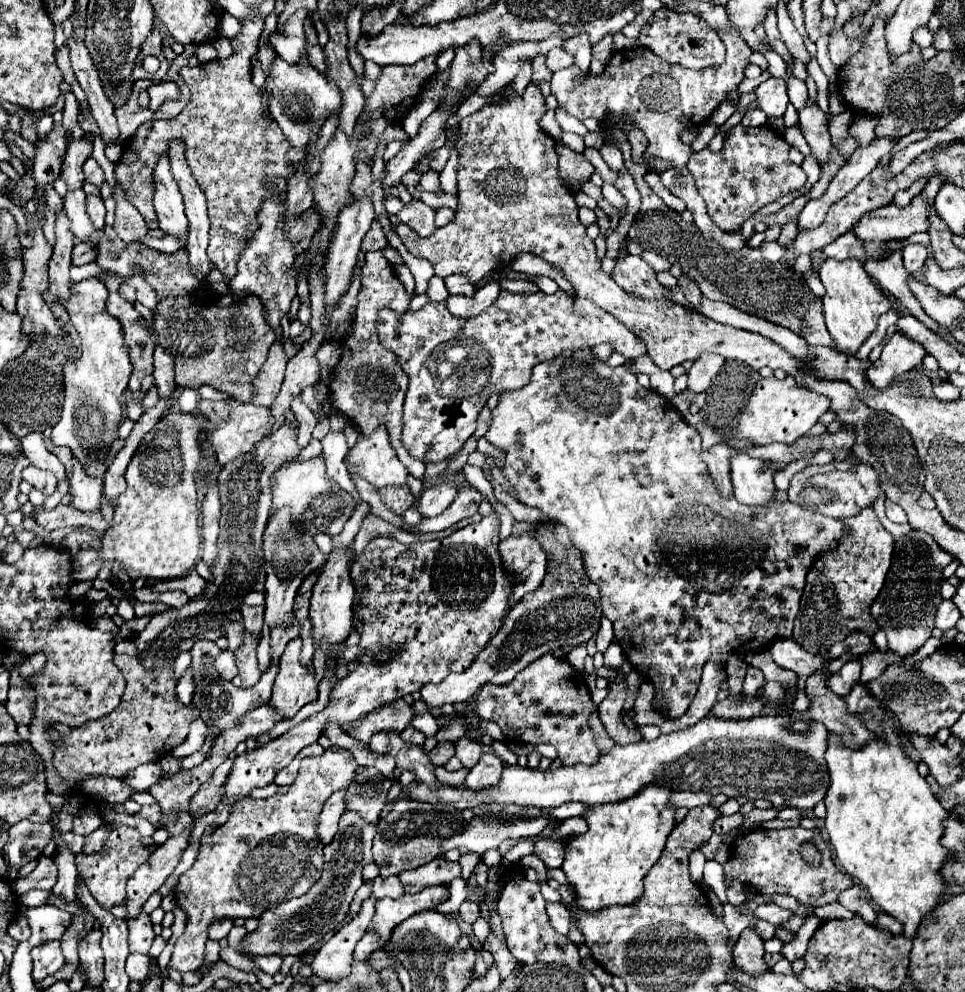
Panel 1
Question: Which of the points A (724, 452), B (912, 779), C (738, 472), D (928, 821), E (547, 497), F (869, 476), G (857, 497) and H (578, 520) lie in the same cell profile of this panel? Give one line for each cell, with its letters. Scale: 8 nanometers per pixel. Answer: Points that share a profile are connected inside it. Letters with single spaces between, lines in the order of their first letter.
A
B D
C
E H
F G

